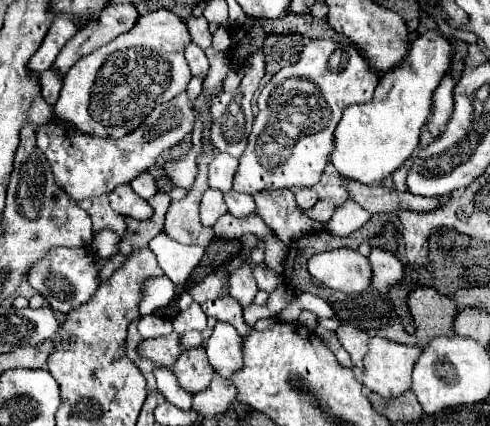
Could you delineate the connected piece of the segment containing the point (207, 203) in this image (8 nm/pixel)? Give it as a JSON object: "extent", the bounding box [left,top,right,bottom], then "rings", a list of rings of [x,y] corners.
{"extent":[200,189,228,227],"rings":[[[208,189],[204,195],[202,195],[202,203],[200,203],[200,221],[202,225],[206,227],[214,227],[216,219],[226,213],[228,207],[222,199],[222,191],[218,189]]]}

